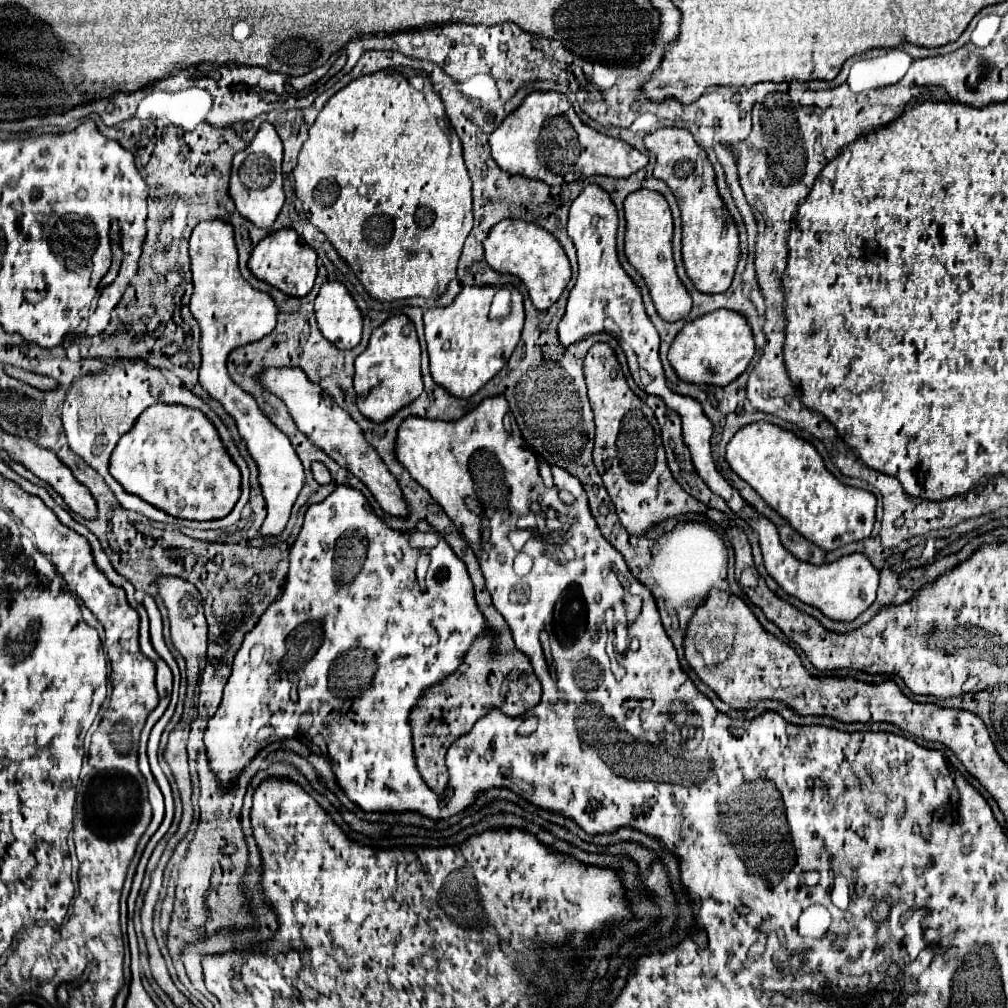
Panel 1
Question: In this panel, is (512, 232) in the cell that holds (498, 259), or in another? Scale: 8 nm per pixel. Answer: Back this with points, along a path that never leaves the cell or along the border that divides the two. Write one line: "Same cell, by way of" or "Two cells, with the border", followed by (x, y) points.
Same cell, by way of (506, 246)

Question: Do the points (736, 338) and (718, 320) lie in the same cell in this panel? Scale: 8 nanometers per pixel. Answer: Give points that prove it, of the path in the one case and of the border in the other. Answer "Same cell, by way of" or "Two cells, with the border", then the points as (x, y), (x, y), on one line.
Same cell, by way of (735, 339)

